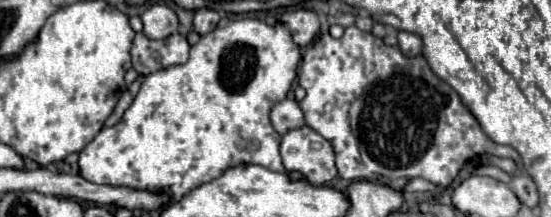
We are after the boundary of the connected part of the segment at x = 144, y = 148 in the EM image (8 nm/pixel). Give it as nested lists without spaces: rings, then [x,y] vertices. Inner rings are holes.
[[[237,19],[237,21],[231,21],[227,27],[223,29],[215,29],[207,35],[201,35],[199,43],[195,43],[189,51],[189,61],[183,63],[183,65],[175,65],[175,67],[167,67],[167,69],[161,69],[149,77],[143,79],[141,83],[141,89],[135,97],[135,101],[131,103],[131,107],[123,113],[121,121],[113,127],[103,127],[99,131],[99,135],[83,149],[83,153],[79,153],[79,171],[83,175],[83,179],[87,181],[93,181],[93,183],[107,183],[107,185],[125,185],[125,187],[135,187],[135,189],[149,189],[149,191],[159,191],[159,189],[165,189],[173,195],[175,201],[179,201],[183,195],[187,195],[191,189],[203,185],[203,183],[209,183],[213,179],[217,179],[219,175],[223,175],[227,169],[231,167],[237,167],[237,165],[261,165],[261,167],[267,167],[271,171],[279,171],[279,173],[285,173],[285,167],[281,163],[281,155],[279,155],[279,143],[281,143],[281,135],[273,129],[271,125],[271,119],[269,119],[269,113],[271,109],[283,101],[297,77],[297,67],[299,67],[299,61],[301,61],[301,51],[299,51],[299,45],[293,43],[291,39],[291,33],[285,25],[277,25],[277,27],[271,27],[259,19]]]

